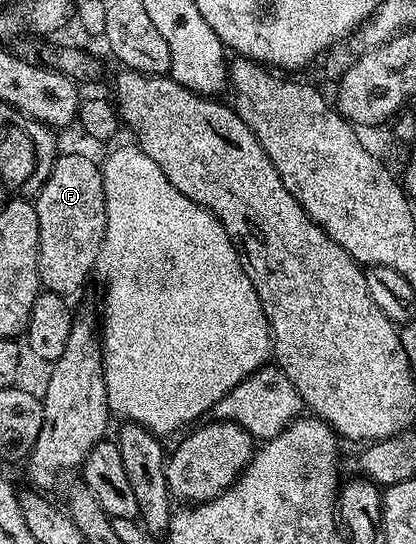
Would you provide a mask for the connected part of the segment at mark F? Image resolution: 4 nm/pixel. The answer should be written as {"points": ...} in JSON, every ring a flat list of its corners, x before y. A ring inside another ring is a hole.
{"points":[[78,152,59,155,48,174,44,187,37,189,38,200,33,201,36,218,40,226,38,239,38,278,41,287,67,298,73,298,86,284,86,279,95,271,100,246,106,233,106,199,102,169]]}

